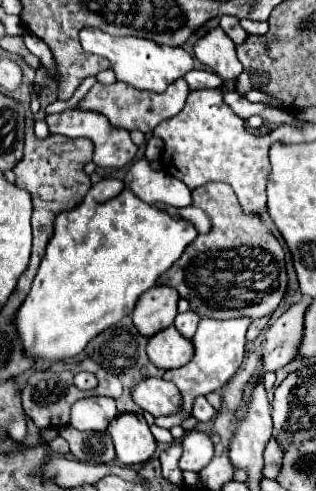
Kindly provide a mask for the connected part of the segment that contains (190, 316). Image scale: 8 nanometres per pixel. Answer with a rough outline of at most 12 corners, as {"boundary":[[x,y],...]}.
{"boundary":[[189,309],[179,313],[173,325],[191,339],[201,317]]}

